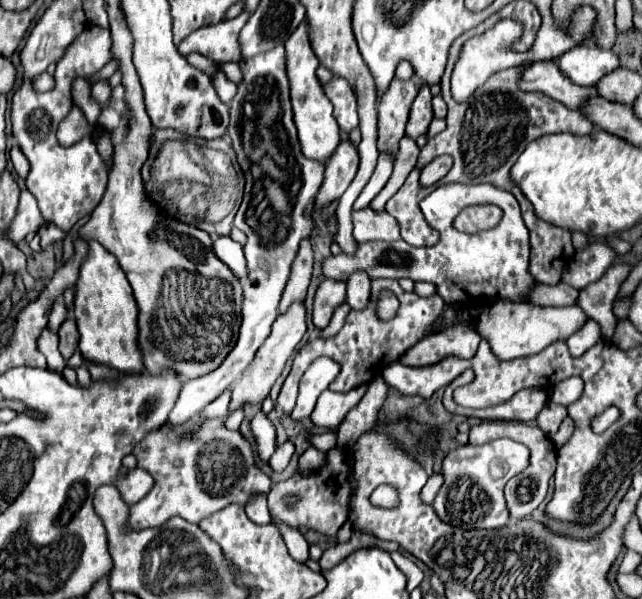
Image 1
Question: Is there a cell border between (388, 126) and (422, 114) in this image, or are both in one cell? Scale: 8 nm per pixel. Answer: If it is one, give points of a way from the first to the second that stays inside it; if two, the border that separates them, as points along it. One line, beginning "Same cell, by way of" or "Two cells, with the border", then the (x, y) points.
Two cells, with the border (406, 135), (406, 125), (409, 119), (410, 109), (413, 105), (413, 102), (415, 101), (415, 98), (417, 97), (420, 84)

